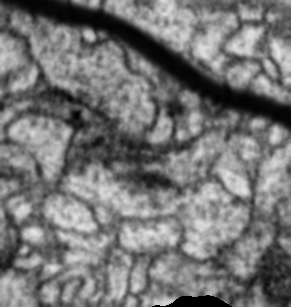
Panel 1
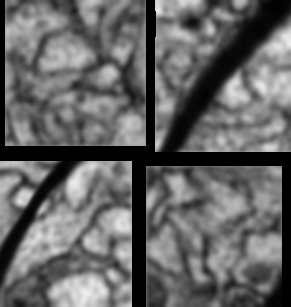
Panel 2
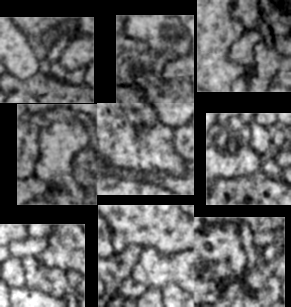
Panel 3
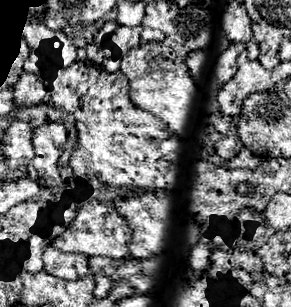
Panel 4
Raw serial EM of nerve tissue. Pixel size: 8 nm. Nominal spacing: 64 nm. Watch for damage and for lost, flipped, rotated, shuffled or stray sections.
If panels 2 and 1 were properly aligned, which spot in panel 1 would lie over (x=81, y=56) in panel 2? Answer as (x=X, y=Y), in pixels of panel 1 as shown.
(x=58, y=216)

